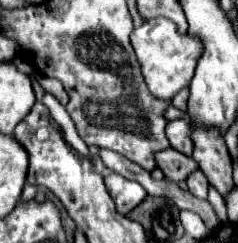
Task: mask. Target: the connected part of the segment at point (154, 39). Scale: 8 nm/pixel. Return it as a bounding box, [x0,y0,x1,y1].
[132,16,204,100]

